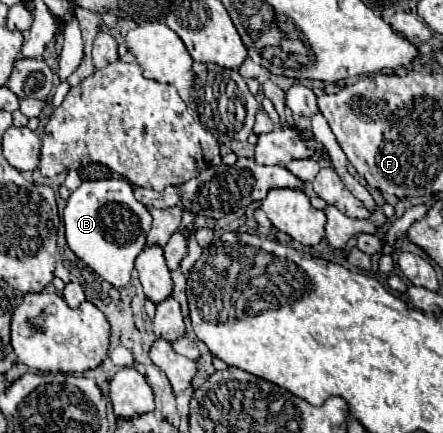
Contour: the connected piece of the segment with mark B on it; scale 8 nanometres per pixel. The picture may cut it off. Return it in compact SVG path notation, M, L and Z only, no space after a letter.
M99 179L99 181L83 181L67 199L63 209L63 223L65 223L65 237L67 245L73 253L97 275L109 281L113 287L125 287L131 281L133 261L145 247L145 237L151 227L151 213L145 205L141 205L133 197L133 187L127 179Z

